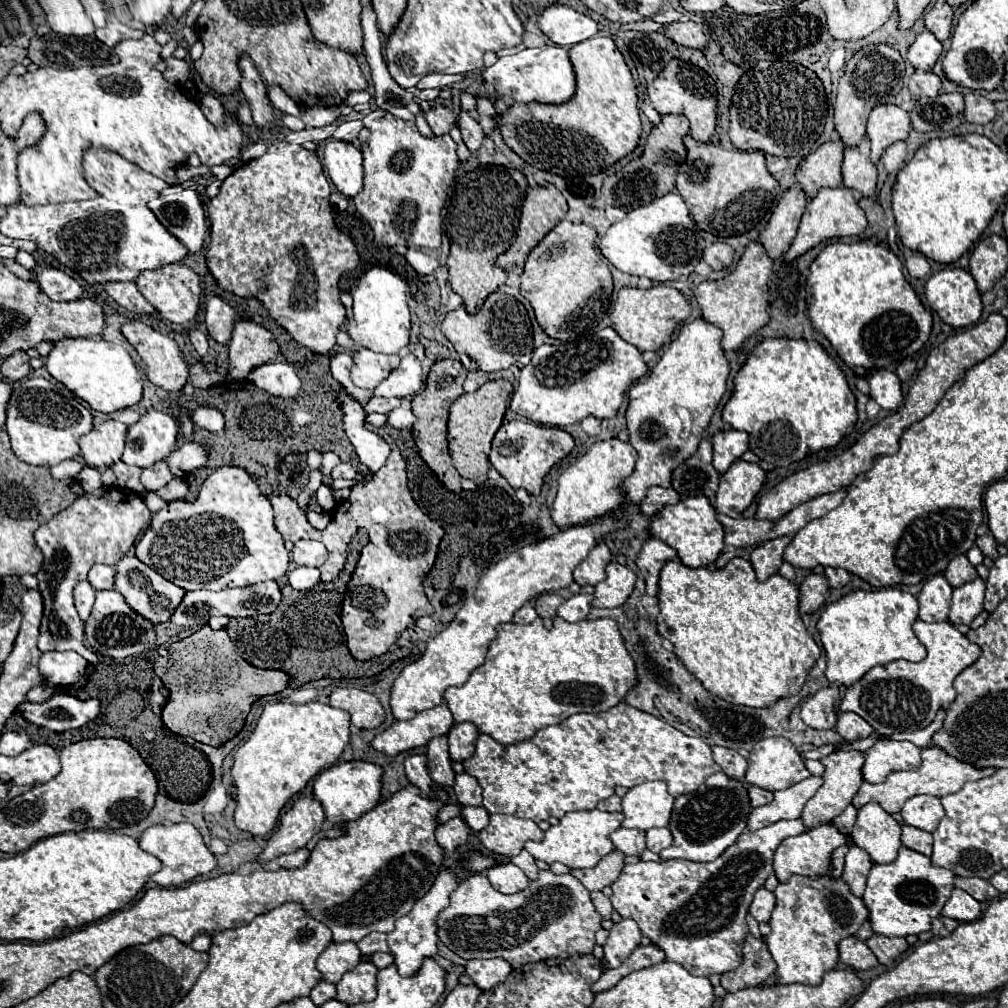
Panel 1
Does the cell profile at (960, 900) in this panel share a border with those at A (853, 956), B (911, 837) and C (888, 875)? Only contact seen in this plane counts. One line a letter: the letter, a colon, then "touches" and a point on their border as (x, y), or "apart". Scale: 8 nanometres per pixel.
A: apart
B: apart
C: touches (946, 901)

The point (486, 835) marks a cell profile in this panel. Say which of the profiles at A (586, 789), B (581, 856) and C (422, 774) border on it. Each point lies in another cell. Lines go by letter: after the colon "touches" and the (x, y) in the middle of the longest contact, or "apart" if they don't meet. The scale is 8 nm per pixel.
A: touches (516, 816)
B: touches (533, 840)
C: apart

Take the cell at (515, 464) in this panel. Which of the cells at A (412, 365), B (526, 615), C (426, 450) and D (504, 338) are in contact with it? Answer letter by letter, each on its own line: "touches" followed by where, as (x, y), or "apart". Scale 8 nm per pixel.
A: apart
B: apart
C: apart
D: apart

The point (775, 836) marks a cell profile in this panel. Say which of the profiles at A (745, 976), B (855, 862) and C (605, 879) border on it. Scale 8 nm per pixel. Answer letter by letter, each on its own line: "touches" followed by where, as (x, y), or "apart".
A: touches (741, 957)
B: apart
C: touches (619, 875)

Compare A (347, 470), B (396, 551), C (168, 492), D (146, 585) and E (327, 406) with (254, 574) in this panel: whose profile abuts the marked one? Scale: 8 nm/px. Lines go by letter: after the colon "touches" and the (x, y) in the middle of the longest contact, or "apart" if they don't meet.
A: apart
B: touches (275, 526)
C: touches (177, 500)
D: touches (157, 572)
E: touches (249, 475)

